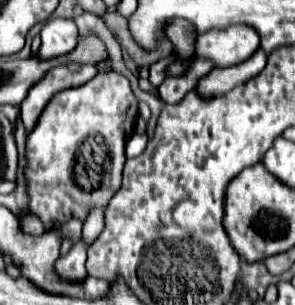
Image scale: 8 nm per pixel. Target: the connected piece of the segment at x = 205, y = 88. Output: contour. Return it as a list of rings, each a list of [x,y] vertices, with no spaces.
[[[258,49],[248,61],[234,65],[234,67],[226,67],[226,69],[212,69],[208,75],[204,75],[202,79],[198,79],[194,91],[198,91],[198,95],[212,99],[218,95],[226,95],[230,89],[234,89],[238,83],[248,81],[250,77],[258,75],[258,71],[262,71],[262,67],[266,67],[266,53],[262,49]]]

